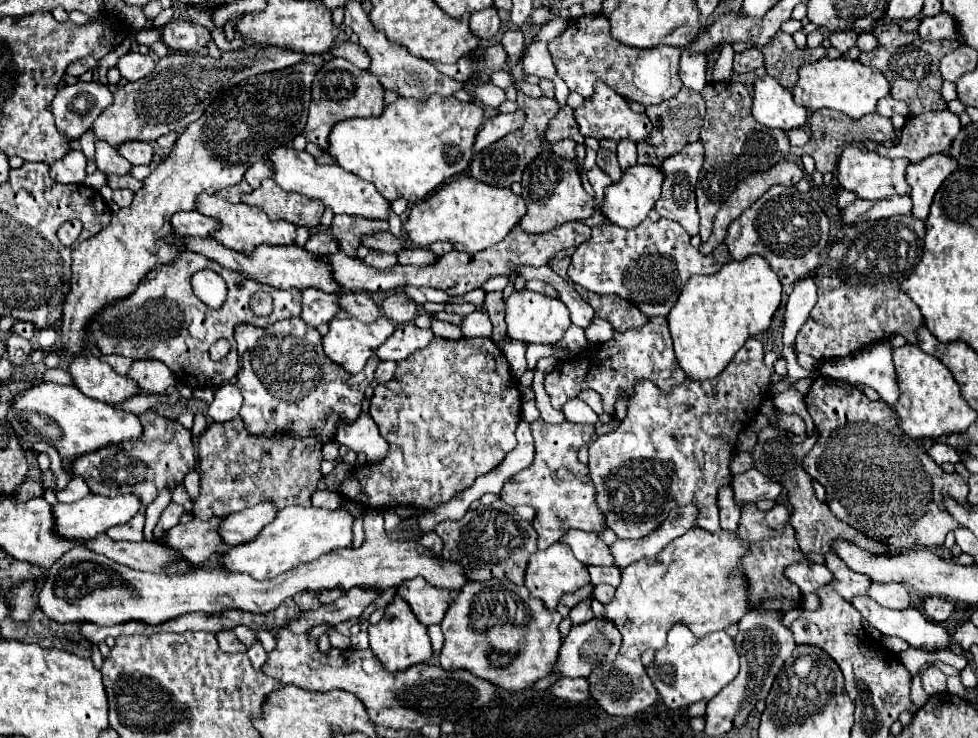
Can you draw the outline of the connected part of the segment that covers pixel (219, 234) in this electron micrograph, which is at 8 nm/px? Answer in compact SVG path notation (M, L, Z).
M202 194L196 200L196 210L204 216L216 218L220 222L220 228L212 232L212 238L216 238L220 244L226 248L238 250L238 252L252 252L258 244L272 244L272 246L282 246L282 244L292 244L296 236L294 224L286 224L284 220L270 220L260 208L248 206L248 204L230 204L218 196Z

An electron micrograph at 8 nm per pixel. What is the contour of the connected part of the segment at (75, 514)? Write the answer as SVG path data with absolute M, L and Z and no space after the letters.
M88 494L86 498L78 500L78 502L72 502L72 504L54 504L52 506L54 532L60 538L66 538L66 540L90 540L90 538L106 532L110 526L128 522L140 508L142 508L142 504L140 504L140 500L136 496L122 494L122 496L108 498L108 496Z

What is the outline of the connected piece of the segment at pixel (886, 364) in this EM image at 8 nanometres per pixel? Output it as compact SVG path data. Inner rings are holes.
M886 340L874 346L866 346L842 360L824 362L820 366L820 374L850 384L868 384L890 406L894 406L898 400L892 346Z

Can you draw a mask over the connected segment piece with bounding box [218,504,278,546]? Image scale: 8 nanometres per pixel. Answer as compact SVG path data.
M258 504L254 508L228 514L218 524L218 534L222 536L222 542L228 546L242 544L246 540L252 540L270 520L274 520L276 512L278 510L272 504Z

